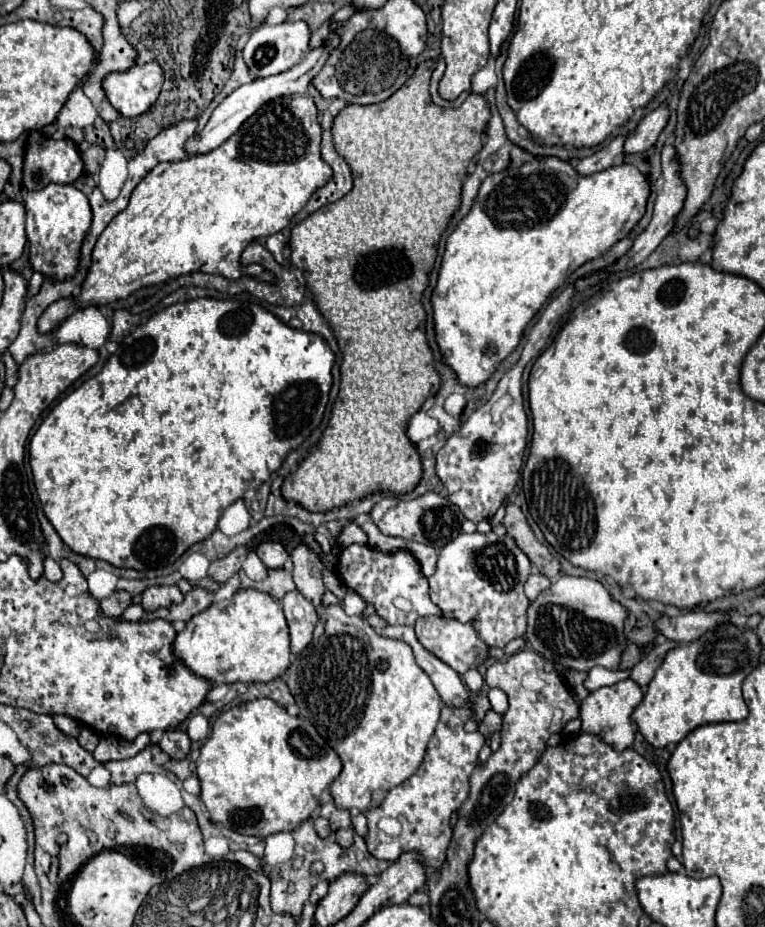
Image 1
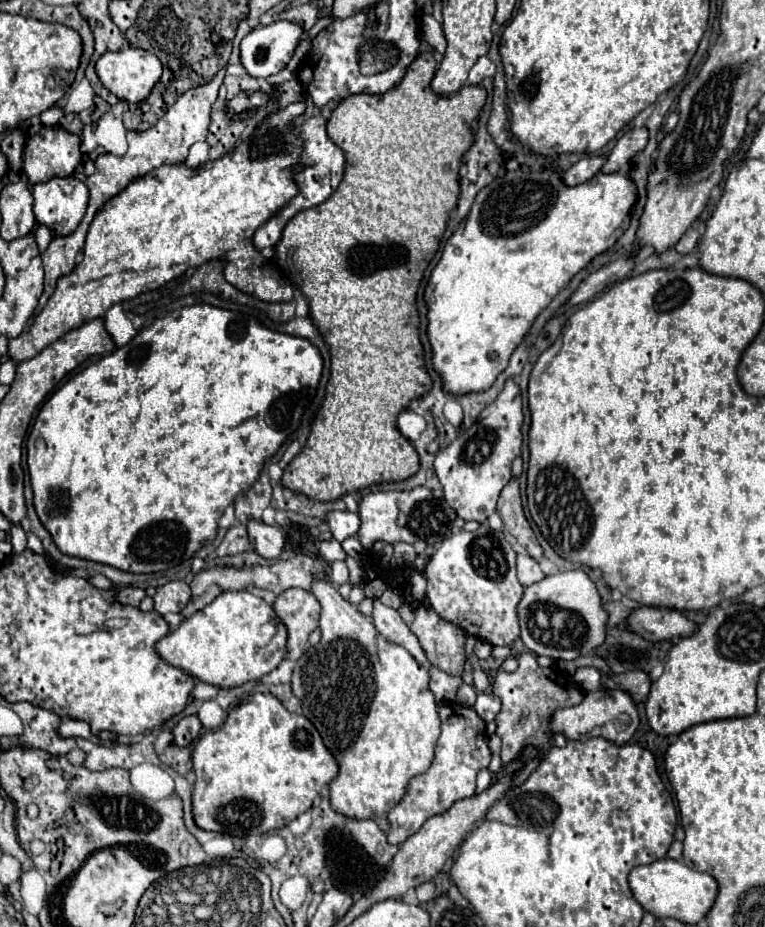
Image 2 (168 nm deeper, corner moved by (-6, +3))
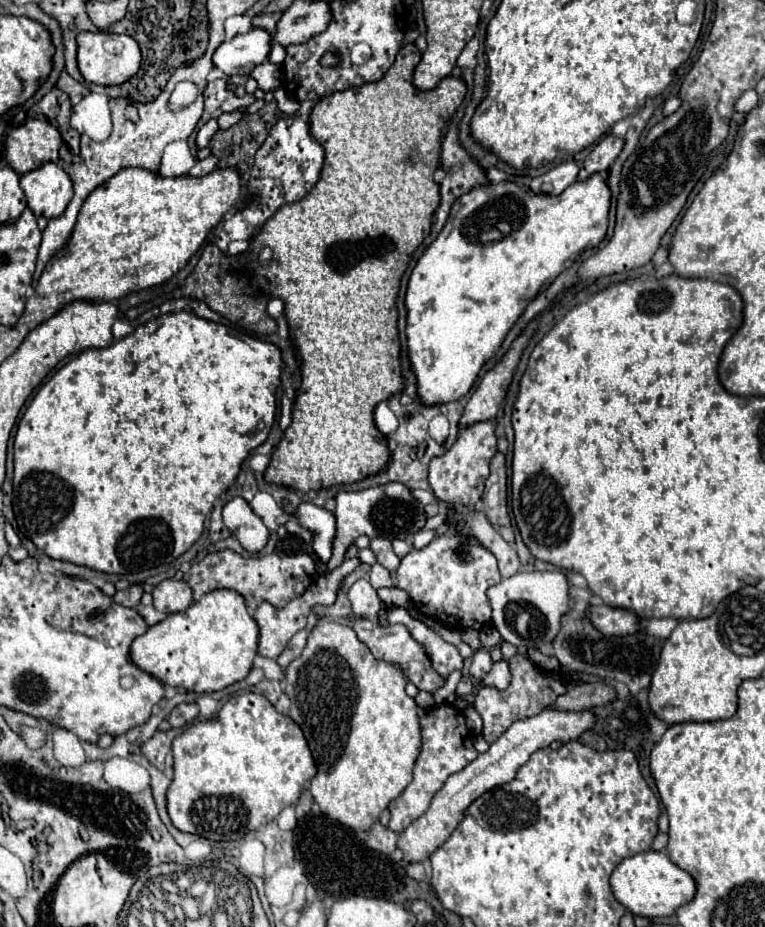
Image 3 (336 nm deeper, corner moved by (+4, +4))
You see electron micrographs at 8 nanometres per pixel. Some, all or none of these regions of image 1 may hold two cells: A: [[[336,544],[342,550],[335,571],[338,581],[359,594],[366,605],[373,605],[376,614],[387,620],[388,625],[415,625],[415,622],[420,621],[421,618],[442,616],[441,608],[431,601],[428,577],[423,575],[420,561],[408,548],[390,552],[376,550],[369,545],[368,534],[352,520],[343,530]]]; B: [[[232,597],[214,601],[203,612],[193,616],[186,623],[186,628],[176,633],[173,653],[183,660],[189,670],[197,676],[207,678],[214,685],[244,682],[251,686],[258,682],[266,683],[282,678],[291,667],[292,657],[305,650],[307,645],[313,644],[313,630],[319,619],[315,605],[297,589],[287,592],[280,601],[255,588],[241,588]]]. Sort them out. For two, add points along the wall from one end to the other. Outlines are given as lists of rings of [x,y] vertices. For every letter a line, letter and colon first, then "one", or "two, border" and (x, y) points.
A: two, border (368, 545), (354, 542), (341, 548)
B: two, border (280, 601), (288, 626), (289, 650), (293, 655)

